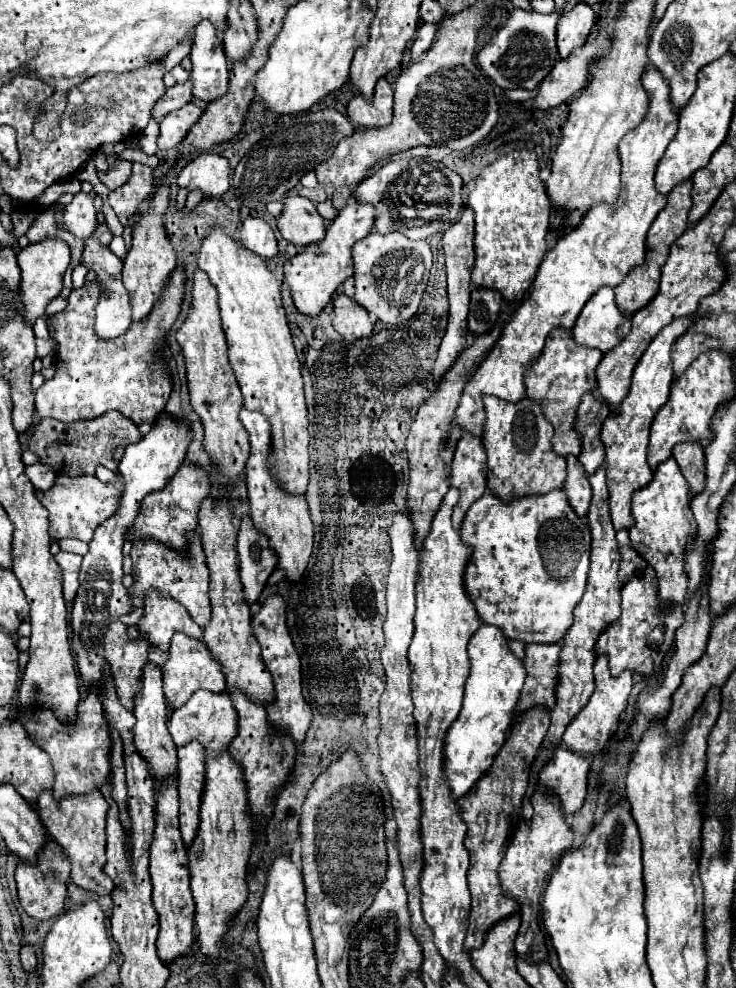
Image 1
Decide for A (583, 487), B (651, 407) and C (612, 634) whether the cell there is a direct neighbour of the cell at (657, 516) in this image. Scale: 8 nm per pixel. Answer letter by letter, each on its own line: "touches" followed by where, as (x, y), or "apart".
A: apart
B: touches (631, 500)
C: touches (654, 572)

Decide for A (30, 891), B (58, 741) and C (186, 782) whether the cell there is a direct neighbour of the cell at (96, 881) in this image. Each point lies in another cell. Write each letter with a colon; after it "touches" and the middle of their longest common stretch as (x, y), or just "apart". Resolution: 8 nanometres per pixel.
A: touches (64, 854)
B: touches (72, 795)
C: apart

